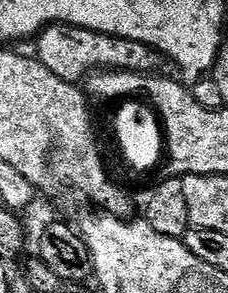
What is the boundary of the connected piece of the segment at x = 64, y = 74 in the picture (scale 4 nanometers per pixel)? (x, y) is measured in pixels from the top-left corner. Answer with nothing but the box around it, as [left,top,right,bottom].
[34,23,161,84]

